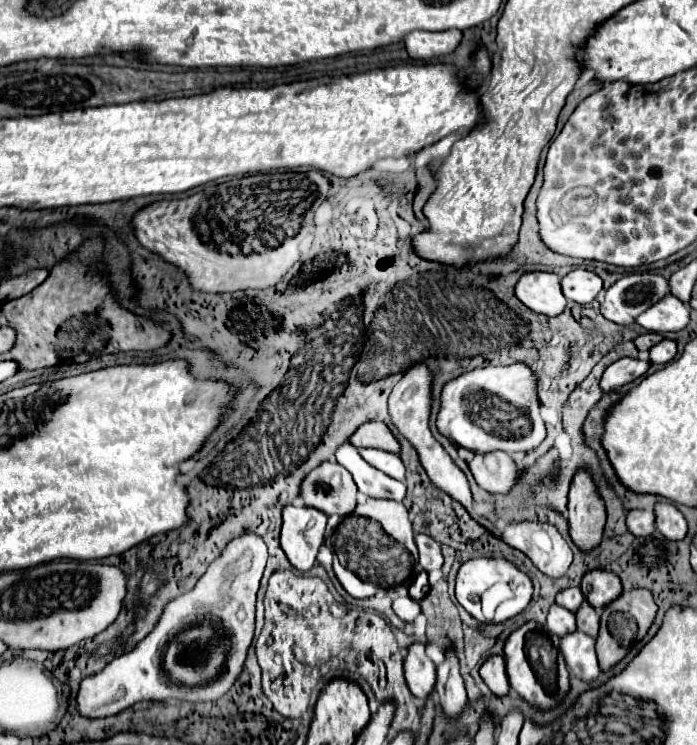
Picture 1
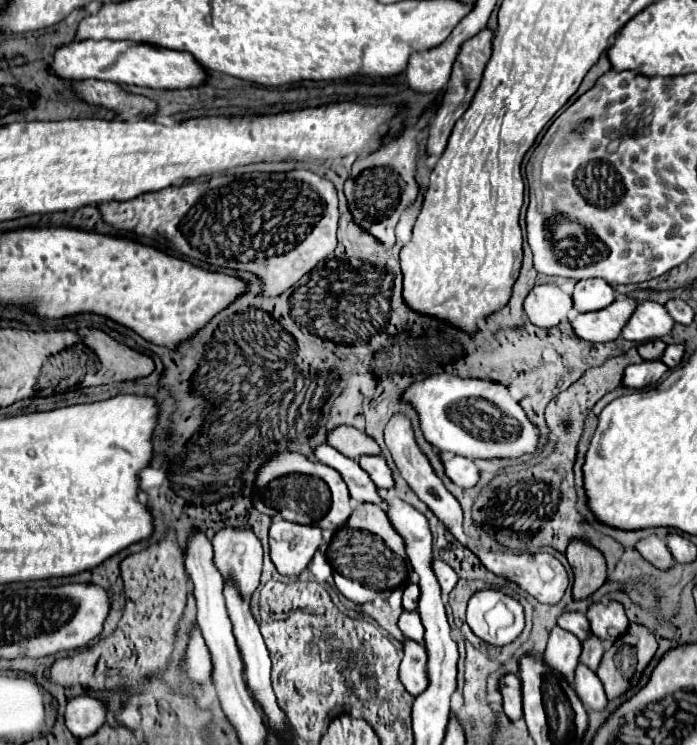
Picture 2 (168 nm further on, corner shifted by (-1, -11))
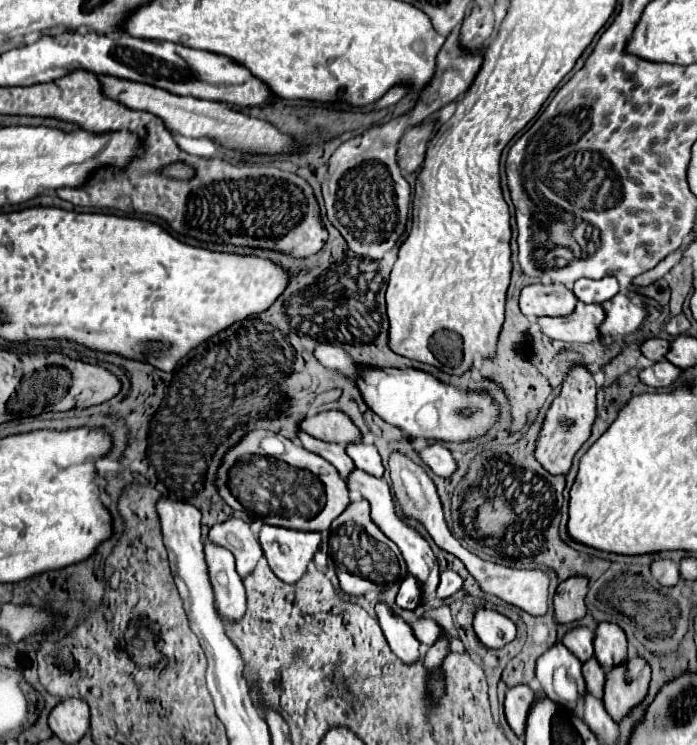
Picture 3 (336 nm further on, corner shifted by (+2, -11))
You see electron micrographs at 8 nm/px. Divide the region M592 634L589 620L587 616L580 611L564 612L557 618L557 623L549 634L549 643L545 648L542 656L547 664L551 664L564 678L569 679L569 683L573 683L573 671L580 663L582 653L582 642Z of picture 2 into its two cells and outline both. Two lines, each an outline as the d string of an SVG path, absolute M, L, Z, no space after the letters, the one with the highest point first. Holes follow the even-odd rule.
M580 611L564 612L557 618L557 625L575 635L579 641L584 641L592 634L587 616Z
M557 624L551 629L548 638L549 643L542 658L562 673L564 678L569 679L569 683L573 683L573 671L580 663L582 641Z

